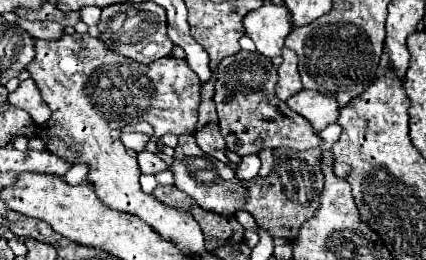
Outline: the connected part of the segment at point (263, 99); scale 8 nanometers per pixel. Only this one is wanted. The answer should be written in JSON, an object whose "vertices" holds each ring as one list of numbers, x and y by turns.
{"vertices":[[237,52,225,58,217,68,217,92,215,104,219,114,219,128,225,144,239,156,257,154,265,148,297,148,307,150,321,146,321,138,313,132,311,124,303,116,291,112,285,102,275,96,277,68,259,52]]}

